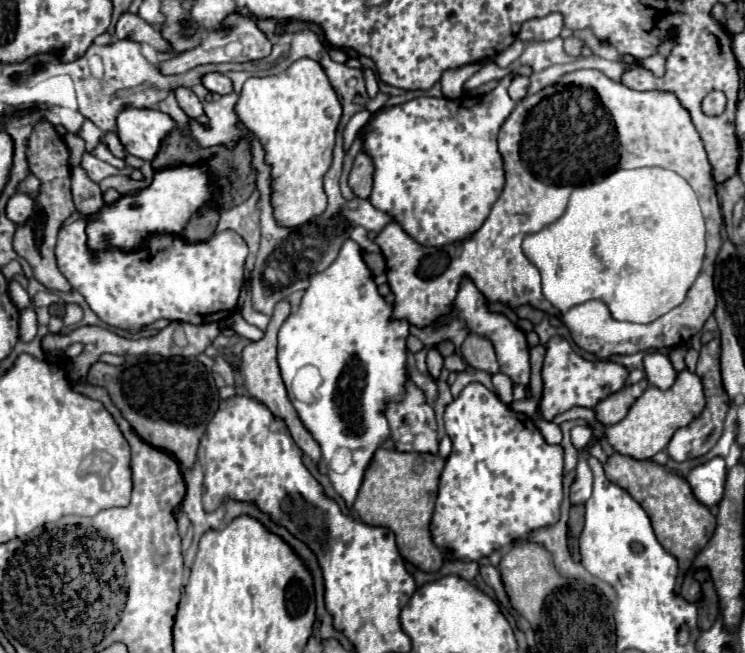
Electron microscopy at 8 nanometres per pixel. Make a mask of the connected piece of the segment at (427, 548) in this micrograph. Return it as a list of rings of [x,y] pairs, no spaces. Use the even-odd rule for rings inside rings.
[[[376,449],[366,473],[364,481],[360,485],[358,497],[354,501],[354,511],[360,515],[360,521],[366,525],[374,527],[386,527],[396,535],[396,545],[400,555],[410,561],[412,565],[420,567],[422,571],[438,571],[444,563],[444,553],[434,545],[432,535],[430,535],[430,517],[434,509],[434,495],[436,495],[436,485],[438,477],[444,469],[444,459],[440,455],[432,453],[400,453],[394,449]]]

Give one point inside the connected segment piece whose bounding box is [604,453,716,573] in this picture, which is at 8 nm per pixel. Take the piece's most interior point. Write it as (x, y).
(683, 525)

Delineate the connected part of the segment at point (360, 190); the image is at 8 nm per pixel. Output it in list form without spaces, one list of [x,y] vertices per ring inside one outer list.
[[[360,151],[356,155],[354,167],[352,167],[350,177],[348,177],[348,185],[356,197],[368,199],[370,189],[372,189],[372,173],[374,173],[374,167],[372,167],[370,157],[364,151]]]

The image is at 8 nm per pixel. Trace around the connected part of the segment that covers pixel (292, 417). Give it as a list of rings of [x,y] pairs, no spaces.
[[[280,301],[274,309],[274,315],[270,319],[270,325],[266,329],[266,335],[264,339],[256,341],[256,343],[248,343],[242,351],[242,375],[244,375],[244,387],[248,389],[250,397],[254,397],[256,401],[264,403],[272,415],[284,419],[284,423],[288,425],[290,429],[290,435],[294,439],[294,443],[312,459],[312,463],[320,463],[322,455],[320,455],[320,447],[316,445],[314,437],[308,433],[308,429],[302,425],[294,405],[290,403],[288,399],[288,393],[286,393],[286,387],[284,387],[284,381],[280,377],[280,369],[278,369],[278,363],[276,363],[276,335],[278,335],[278,329],[282,327],[282,323],[286,321],[286,317],[290,315],[290,303],[288,301]]]

